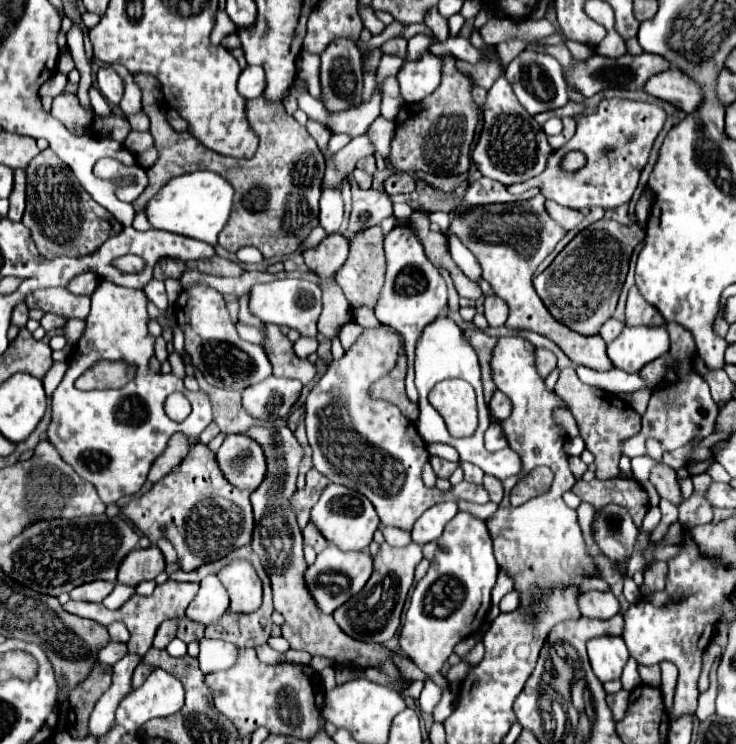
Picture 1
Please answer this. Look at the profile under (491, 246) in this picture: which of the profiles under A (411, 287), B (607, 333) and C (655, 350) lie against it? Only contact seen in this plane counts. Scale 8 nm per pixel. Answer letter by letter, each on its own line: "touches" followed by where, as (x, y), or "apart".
A: apart
B: touches (602, 339)
C: touches (608, 356)

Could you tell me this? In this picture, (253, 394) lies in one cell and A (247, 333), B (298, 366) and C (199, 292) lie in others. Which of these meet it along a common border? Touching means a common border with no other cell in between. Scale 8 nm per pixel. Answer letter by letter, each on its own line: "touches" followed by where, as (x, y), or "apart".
A: apart
B: touches (288, 378)
C: touches (256, 382)

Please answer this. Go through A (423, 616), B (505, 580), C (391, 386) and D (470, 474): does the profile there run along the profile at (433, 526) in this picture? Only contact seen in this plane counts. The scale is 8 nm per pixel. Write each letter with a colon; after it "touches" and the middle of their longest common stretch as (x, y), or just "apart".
A: touches (445, 526)
B: apart
C: apart
D: apart

